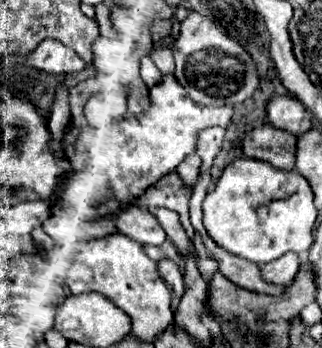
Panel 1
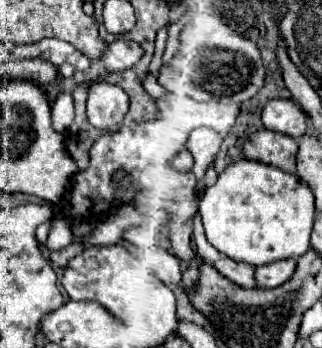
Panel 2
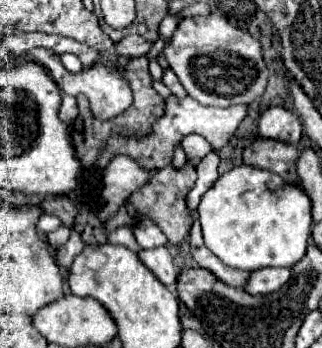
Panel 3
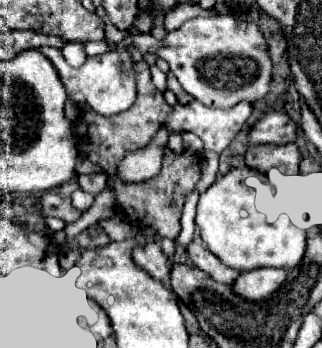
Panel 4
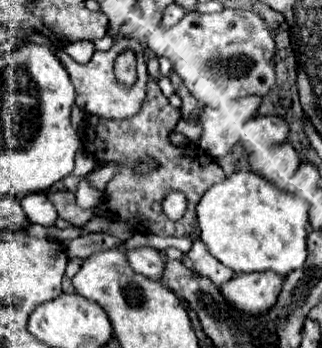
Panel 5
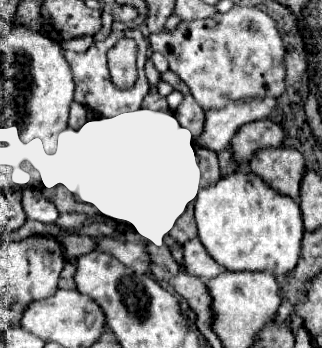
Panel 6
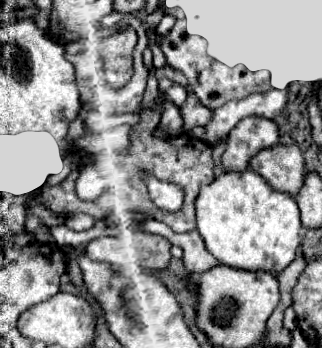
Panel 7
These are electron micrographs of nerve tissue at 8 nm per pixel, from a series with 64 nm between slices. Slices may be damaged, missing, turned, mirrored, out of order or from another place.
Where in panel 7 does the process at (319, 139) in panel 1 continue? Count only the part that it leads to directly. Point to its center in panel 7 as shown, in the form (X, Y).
(313, 200)

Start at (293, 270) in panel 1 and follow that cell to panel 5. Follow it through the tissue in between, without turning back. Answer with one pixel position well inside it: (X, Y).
(250, 294)

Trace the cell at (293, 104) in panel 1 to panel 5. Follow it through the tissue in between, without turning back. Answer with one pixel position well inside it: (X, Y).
(270, 131)

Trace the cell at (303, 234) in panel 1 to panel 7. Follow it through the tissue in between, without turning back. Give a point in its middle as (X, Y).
(247, 226)

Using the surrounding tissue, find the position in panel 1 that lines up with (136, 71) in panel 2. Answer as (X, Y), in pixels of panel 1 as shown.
(136, 62)

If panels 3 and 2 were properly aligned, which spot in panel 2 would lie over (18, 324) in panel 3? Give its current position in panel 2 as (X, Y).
(17, 328)

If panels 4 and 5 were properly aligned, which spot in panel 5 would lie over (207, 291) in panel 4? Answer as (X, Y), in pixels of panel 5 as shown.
(210, 294)

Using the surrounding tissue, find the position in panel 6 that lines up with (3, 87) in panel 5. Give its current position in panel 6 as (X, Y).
(0, 84)

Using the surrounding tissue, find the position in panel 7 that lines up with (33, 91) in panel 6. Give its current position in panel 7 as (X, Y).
(34, 96)

